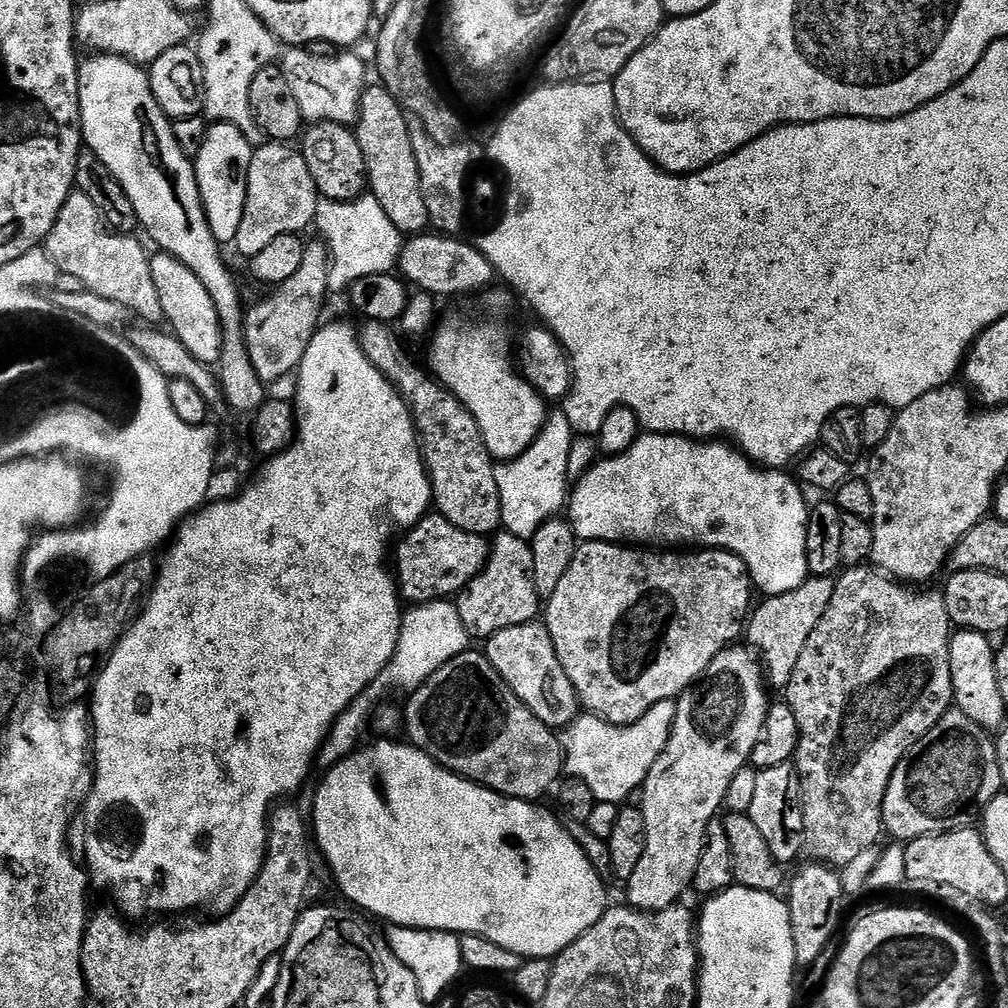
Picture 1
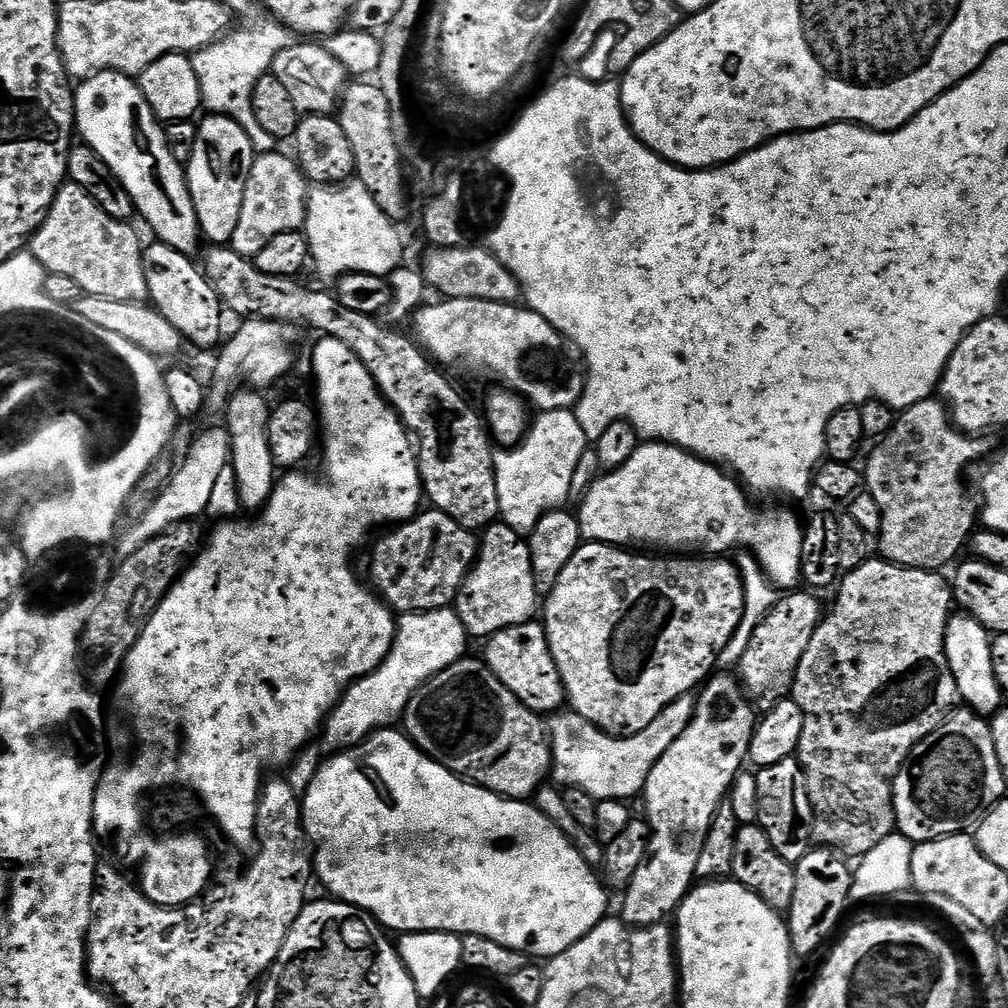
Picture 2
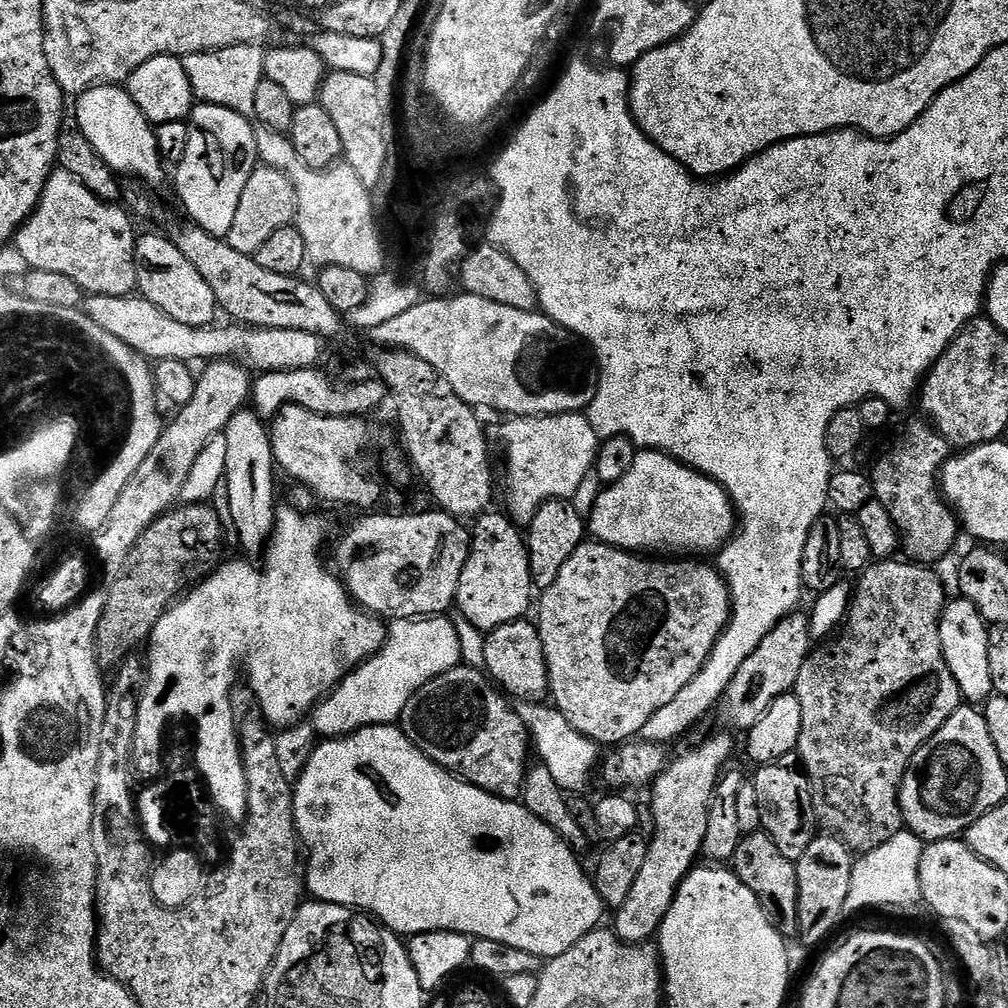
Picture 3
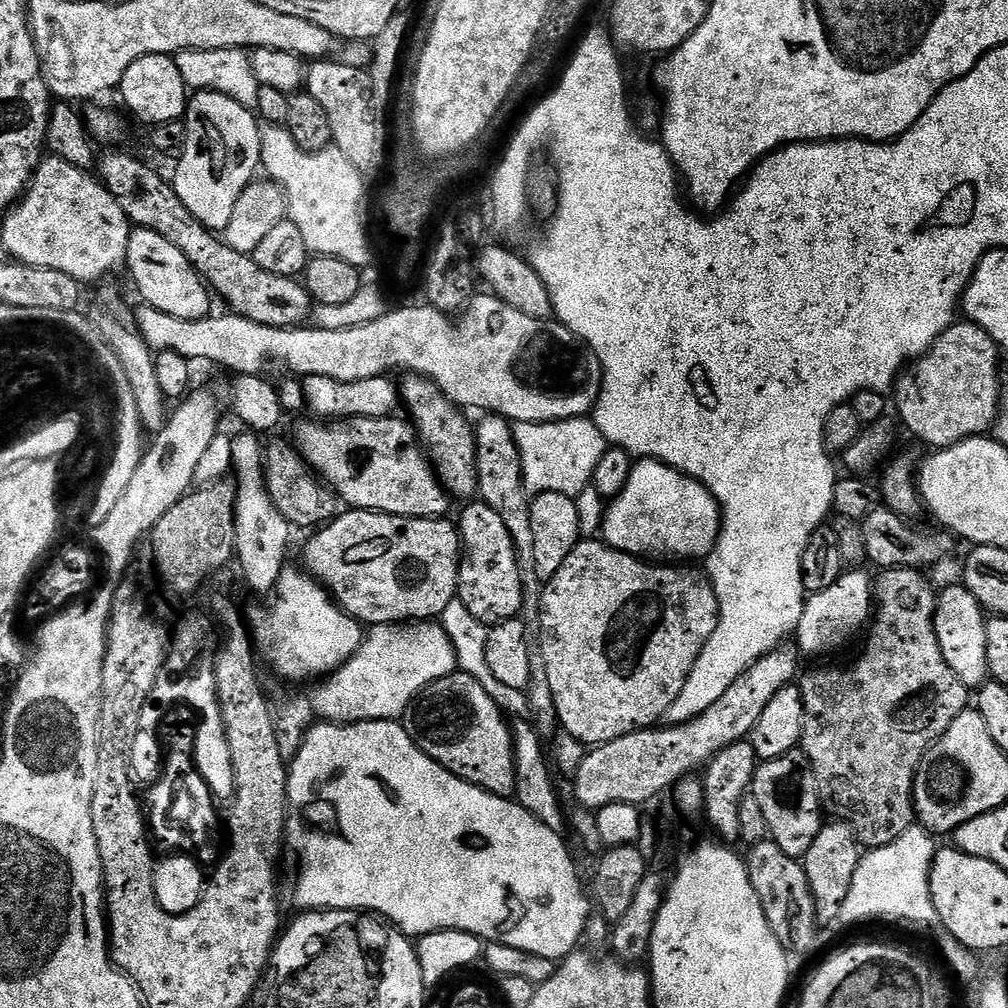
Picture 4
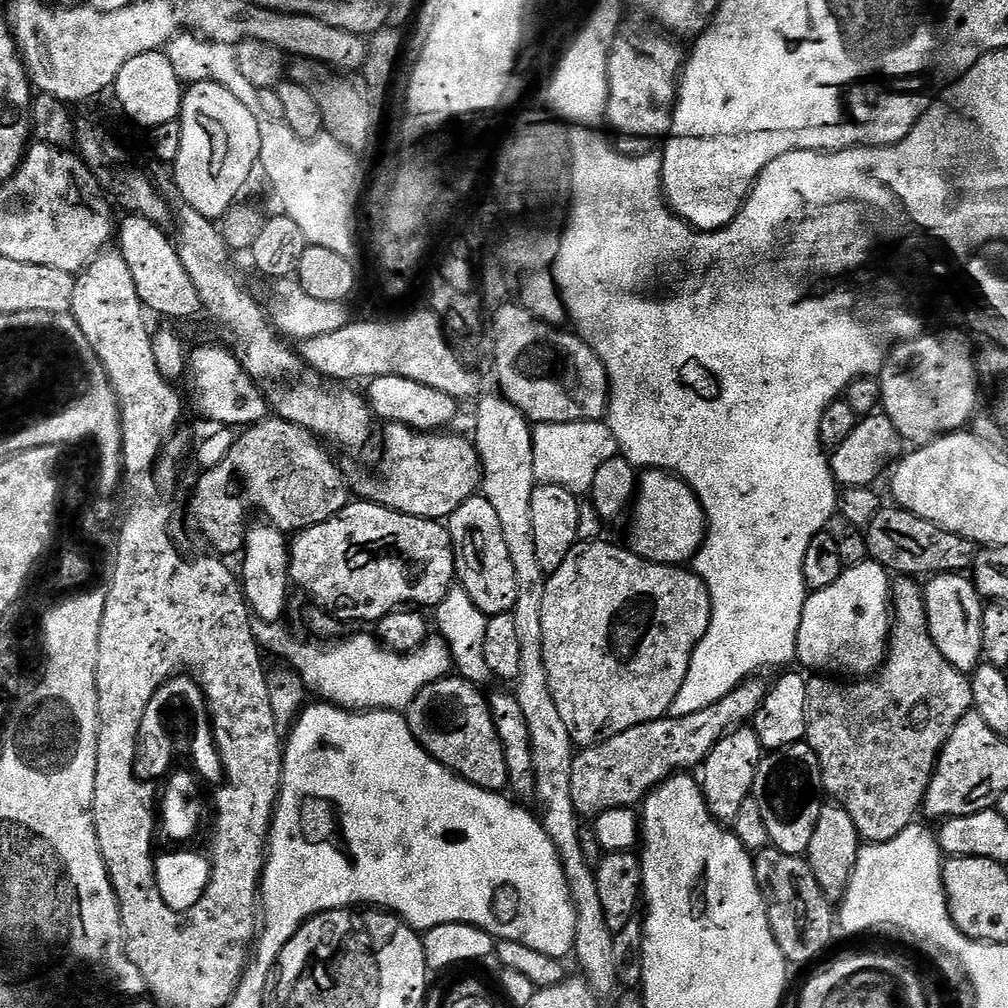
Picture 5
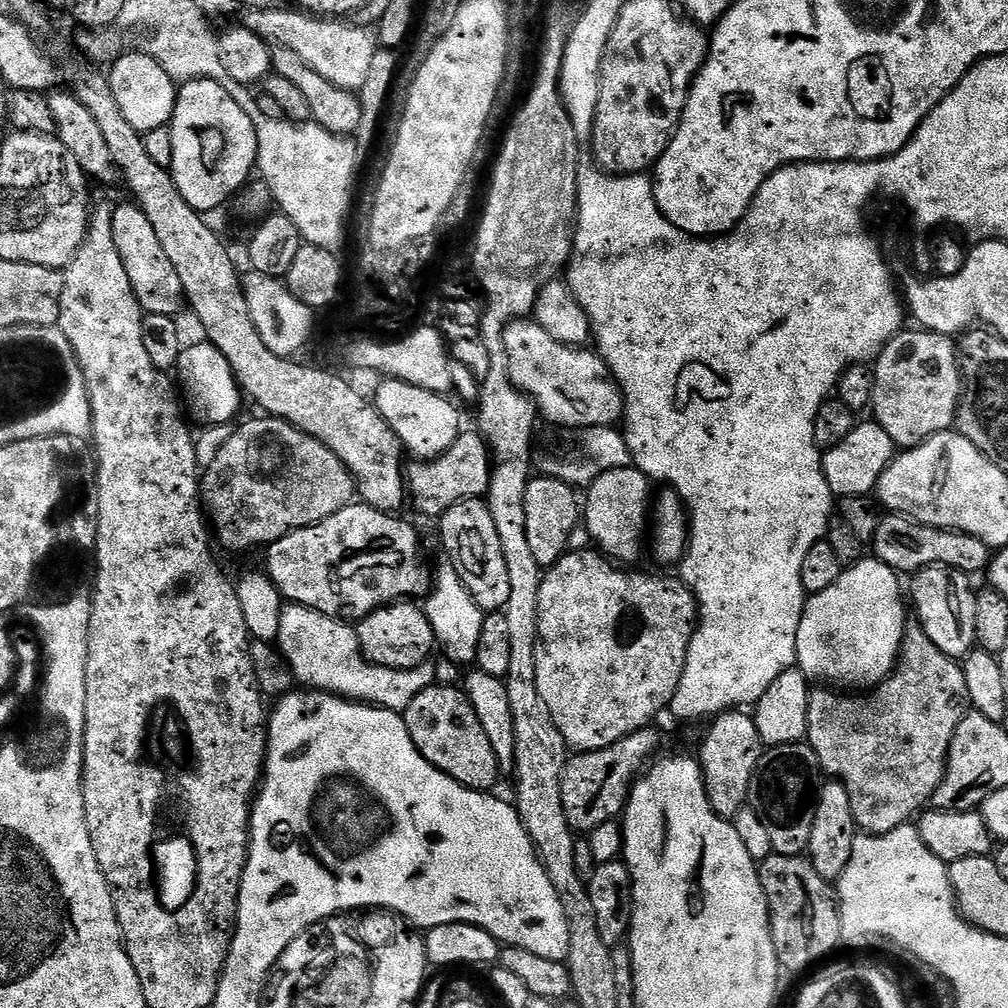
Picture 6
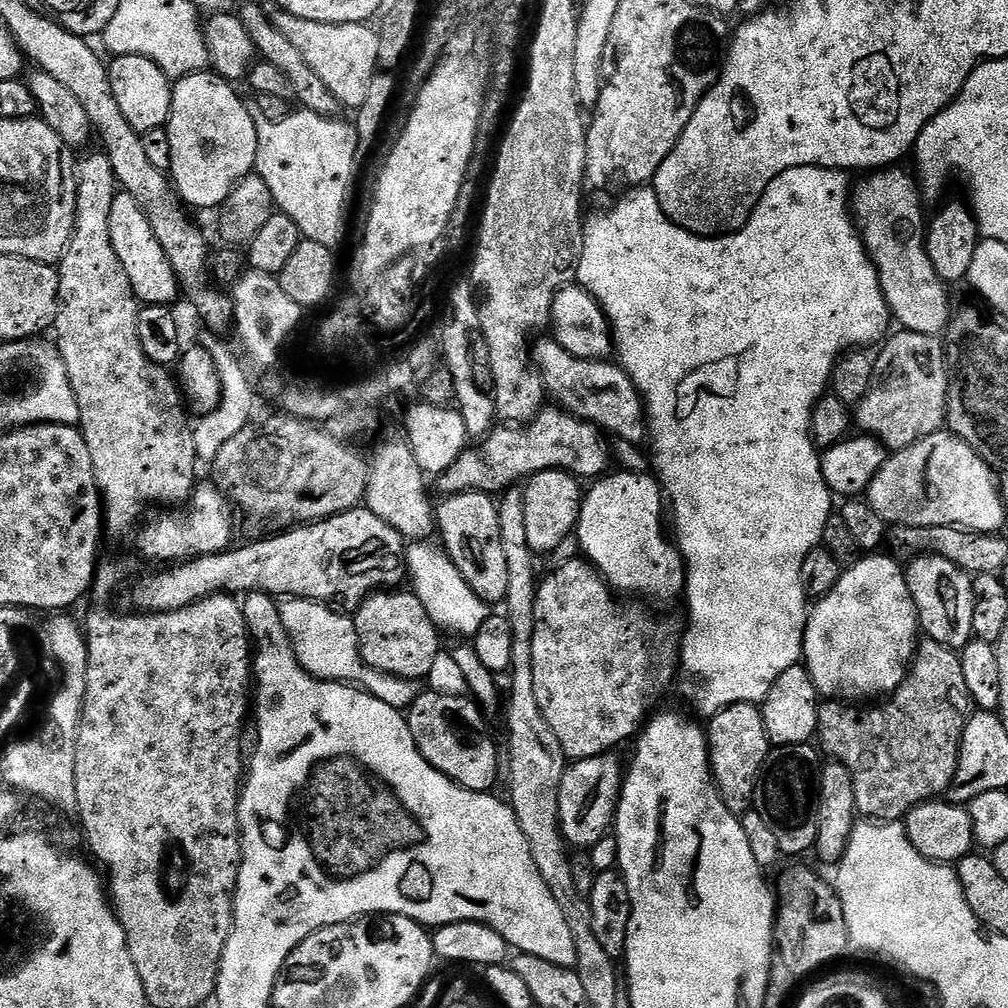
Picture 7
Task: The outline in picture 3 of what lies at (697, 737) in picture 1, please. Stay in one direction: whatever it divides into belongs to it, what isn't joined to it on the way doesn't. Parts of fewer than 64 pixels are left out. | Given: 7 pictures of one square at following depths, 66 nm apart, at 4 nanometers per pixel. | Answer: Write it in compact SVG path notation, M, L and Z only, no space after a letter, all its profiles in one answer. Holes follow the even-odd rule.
M712 736L709 740L702 741L697 748L682 753L677 760L669 759L664 771L656 777L651 785L653 828L652 836L650 835L648 840L646 863L642 866L642 871L638 873L638 878L634 881L634 887L630 889L630 895L626 897L626 902L622 902L622 906L615 909L614 912L614 916L616 916L614 931L627 944L643 944L651 941L659 933L662 922L680 888L680 883L688 877L694 865L701 859L702 838L706 838L706 822L712 813L716 783L719 782L725 769L729 767L728 759L732 756L731 738L733 739L733 737L728 736Z

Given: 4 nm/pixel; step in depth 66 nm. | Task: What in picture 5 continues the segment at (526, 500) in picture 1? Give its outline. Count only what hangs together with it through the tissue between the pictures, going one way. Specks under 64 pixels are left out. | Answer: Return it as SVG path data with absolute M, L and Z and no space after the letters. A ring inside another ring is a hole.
M579 420L569 424L537 424L532 430L534 474L542 484L553 484L570 490L580 498L591 493L598 470L620 452L614 434L607 423L599 420Z

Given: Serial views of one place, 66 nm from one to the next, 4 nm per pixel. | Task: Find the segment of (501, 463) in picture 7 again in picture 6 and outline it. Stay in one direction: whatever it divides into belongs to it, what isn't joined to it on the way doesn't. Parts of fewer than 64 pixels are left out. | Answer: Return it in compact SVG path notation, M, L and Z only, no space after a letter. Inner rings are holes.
M461 431L458 439L452 443L450 450L427 462L409 463L406 468L407 489L410 500L424 516L439 518L450 506L467 500L479 500L487 497L488 487L492 478L494 456L490 445L479 431Z

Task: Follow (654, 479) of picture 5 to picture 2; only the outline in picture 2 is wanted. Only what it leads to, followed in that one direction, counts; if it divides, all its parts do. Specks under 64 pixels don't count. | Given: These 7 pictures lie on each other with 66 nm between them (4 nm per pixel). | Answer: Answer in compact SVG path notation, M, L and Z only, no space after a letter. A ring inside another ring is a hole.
M644 442L634 454L630 454L630 458L626 458L626 462L622 462L620 468L600 475L604 476L589 486L578 507L580 535L585 541L615 544L629 550L647 550L652 554L699 554L704 558L728 554L731 548L744 548L740 550L747 550L756 557L764 575L777 589L792 590L801 583L802 520L788 508L764 508L761 512L752 508L749 493L723 467L673 444Z

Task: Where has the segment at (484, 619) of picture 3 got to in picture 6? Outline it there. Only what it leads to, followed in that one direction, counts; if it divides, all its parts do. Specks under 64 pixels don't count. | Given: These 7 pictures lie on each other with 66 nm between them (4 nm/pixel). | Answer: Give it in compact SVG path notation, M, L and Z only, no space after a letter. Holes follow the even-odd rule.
M483 499L467 500L450 506L439 517L440 540L448 551L447 559L456 567L460 581L470 590L474 602L483 612L498 612L510 602L510 570L506 568L506 554L502 554L502 538L494 526L494 514L490 514Z

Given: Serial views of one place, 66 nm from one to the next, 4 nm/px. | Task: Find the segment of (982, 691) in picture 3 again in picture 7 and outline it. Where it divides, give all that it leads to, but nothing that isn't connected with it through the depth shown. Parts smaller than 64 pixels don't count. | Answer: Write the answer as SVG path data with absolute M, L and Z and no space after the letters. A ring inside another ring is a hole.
M917 556L907 565L906 575L908 589L912 595L912 601L916 607L916 619L923 635L934 642L942 642L942 646L959 650L968 645L973 637L974 626L974 602L976 596L972 593L973 577L964 572L954 562L950 562L941 556Z

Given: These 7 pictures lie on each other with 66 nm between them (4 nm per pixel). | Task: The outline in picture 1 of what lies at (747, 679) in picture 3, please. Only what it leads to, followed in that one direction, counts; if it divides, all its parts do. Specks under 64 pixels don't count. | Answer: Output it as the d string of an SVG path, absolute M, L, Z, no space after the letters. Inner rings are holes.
M809 576L798 590L761 599L761 604L759 601L751 609L746 621L746 640L748 636L747 643L758 653L762 671L773 689L787 689L790 674L794 674L794 666L798 666L798 654L802 654L810 634L814 634L814 626L822 622L822 614L826 614L826 606L830 606L830 598L834 598L835 585L831 576Z

